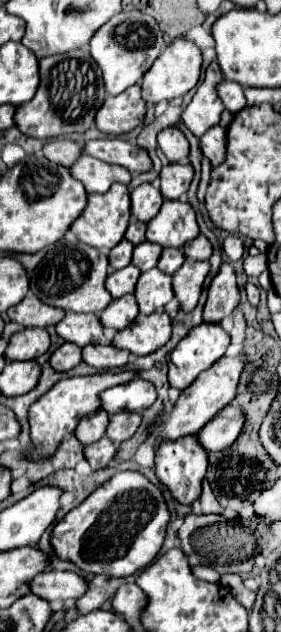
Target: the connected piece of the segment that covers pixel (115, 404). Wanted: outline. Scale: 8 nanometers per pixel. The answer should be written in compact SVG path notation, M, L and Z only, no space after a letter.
M135 377L123 385L105 389L99 395L99 399L101 399L101 409L107 411L109 415L113 415L117 411L141 413L143 409L153 405L153 401L157 399L157 393L155 393L153 383Z

